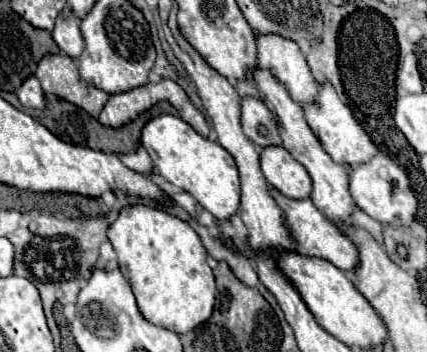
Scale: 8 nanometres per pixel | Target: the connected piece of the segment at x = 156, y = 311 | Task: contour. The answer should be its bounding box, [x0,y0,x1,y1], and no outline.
[108,204,216,334]

